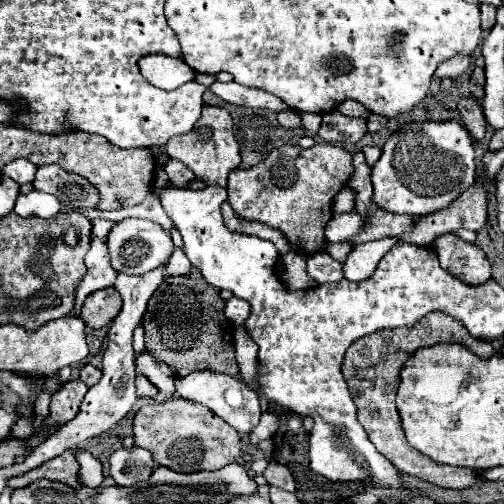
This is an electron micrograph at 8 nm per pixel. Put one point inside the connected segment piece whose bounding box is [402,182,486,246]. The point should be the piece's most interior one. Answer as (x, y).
(469, 211)

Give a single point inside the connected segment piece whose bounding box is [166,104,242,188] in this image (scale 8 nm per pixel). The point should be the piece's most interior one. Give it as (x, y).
(210, 150)

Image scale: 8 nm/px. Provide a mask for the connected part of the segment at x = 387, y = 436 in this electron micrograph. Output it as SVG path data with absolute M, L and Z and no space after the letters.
M428 314L428 318L420 318L410 328L396 328L396 330L380 330L374 334L368 334L360 340L356 340L342 364L342 374L348 382L348 390L352 394L352 400L358 408L358 422L366 430L370 442L376 446L380 454L384 454L400 472L416 476L424 482L442 486L442 488L456 488L462 490L466 486L474 486L480 482L480 472L474 468L456 468L446 466L430 460L416 448L408 446L408 440L402 430L402 420L396 410L394 398L400 384L400 370L406 364L406 360L418 350L426 346L434 346L440 342L456 342L456 344L468 344L470 334L460 326L460 322L452 322L448 314Z

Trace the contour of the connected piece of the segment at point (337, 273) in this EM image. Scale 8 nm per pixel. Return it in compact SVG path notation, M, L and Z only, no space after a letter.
M320 252L320 254L314 254L312 258L308 258L308 274L310 274L318 284L340 282L340 280L344 278L342 262L334 260L328 252Z

